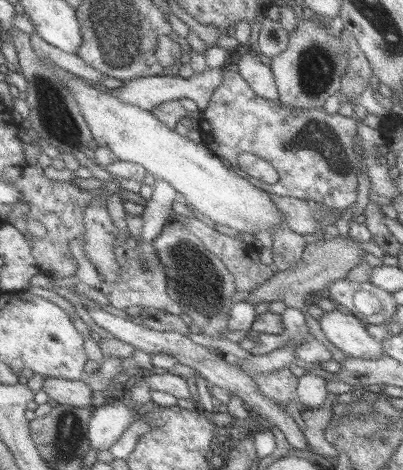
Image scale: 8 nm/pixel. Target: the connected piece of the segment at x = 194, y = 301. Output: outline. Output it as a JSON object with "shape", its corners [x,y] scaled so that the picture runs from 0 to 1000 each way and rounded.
{"shape":[[[409,470],[395,500],[380,511],[380,534],[412,585],[412,623],[474,679],[474,698],[506,717],[553,719],[548,706],[563,687],[586,609],[581,591],[558,574],[543,549],[509,530],[484,502],[474,502],[439,472]]]}

